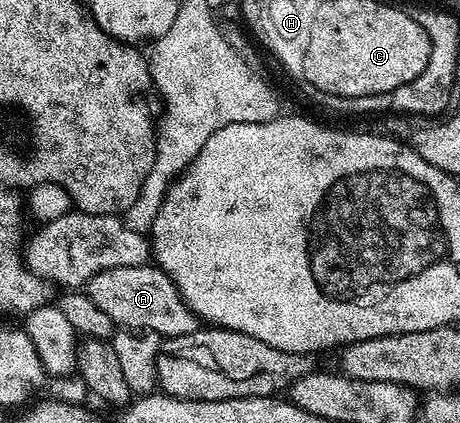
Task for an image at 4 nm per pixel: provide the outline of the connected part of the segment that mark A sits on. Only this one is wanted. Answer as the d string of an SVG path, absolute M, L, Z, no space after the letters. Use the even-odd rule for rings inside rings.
M156 264L107 268L87 283L87 293L91 300L95 300L98 308L111 316L117 328L134 332L150 330L165 340L195 333L199 329L197 314L183 300L175 283Z

